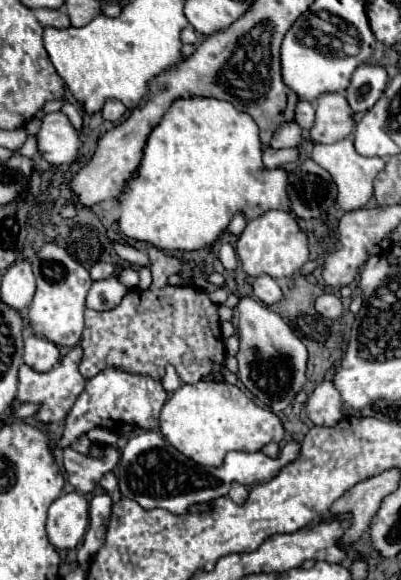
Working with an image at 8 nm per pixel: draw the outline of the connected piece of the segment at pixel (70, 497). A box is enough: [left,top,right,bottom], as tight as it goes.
[47,493,89,549]

